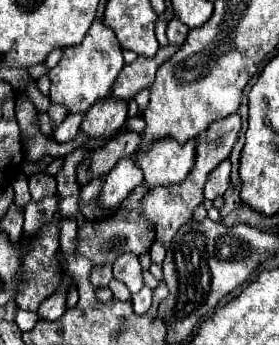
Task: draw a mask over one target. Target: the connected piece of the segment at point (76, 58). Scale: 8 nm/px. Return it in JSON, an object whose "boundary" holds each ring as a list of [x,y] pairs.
{"boundary":[[[94,20],[84,41],[76,47],[66,47],[58,65],[48,71],[51,83],[49,98],[68,107],[71,113],[88,111],[97,99],[109,95],[124,64],[116,35],[102,21]]]}

